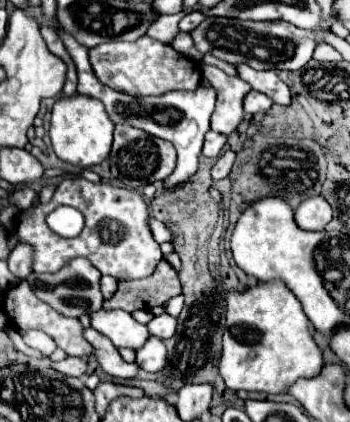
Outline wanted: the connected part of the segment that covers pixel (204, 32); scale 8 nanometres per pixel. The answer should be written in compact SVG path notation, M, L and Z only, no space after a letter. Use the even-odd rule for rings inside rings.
M204 19L192 31L194 45L202 53L212 53L232 65L246 63L252 69L302 69L316 49L324 41L324 33L312 33L306 29L298 29L292 23L276 21L276 23L254 23L254 21L234 21L234 19Z

